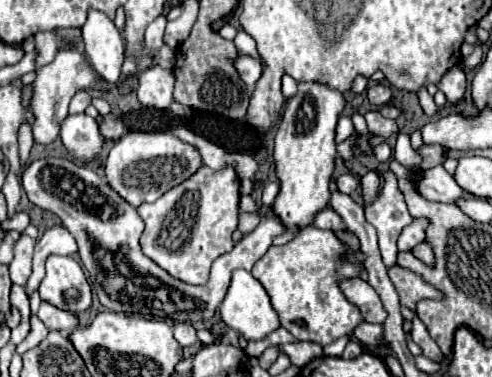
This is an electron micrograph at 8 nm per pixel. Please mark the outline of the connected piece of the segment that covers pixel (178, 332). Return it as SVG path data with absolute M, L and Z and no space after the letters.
M177 323L175 329L173 329L173 333L175 333L177 343L183 345L183 347L193 345L197 341L197 335L195 335L195 329L193 329L191 323Z

